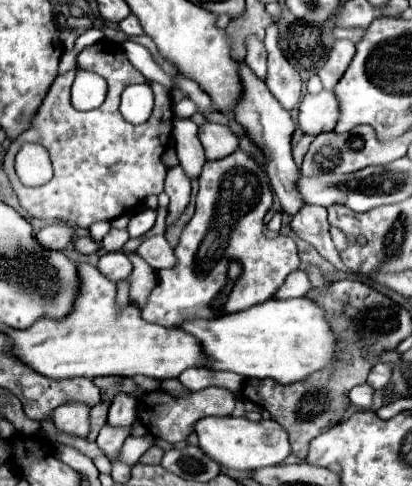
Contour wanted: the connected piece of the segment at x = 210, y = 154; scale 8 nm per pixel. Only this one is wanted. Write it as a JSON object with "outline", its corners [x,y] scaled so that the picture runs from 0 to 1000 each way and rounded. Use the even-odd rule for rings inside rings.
{"outline":[[[498,251],[483,259],[483,288],[498,305],[498,325],[502,329],[532,329],[546,325],[551,317],[575,309],[575,284],[556,267],[556,259],[522,255],[522,251]]]}

